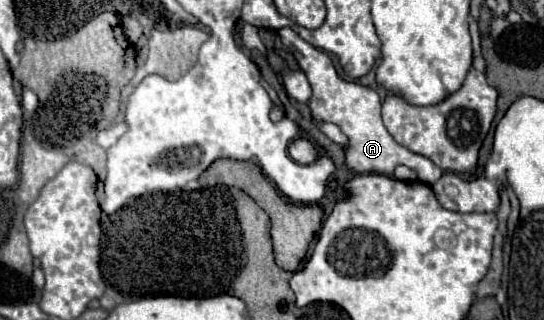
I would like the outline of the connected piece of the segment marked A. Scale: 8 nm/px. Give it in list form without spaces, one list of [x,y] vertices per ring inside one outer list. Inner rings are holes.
[[[281,28],[279,36],[281,36],[283,46],[289,48],[291,52],[295,52],[295,58],[313,88],[311,100],[307,102],[307,106],[311,110],[311,118],[319,120],[319,122],[331,122],[331,124],[339,126],[341,132],[347,136],[349,142],[345,146],[345,162],[351,168],[351,172],[355,172],[355,174],[375,172],[375,174],[389,176],[389,174],[393,174],[395,166],[403,164],[403,166],[415,170],[419,174],[419,178],[423,178],[423,182],[429,186],[443,176],[443,170],[439,166],[435,166],[429,158],[415,156],[413,152],[409,152],[407,148],[403,148],[401,144],[397,144],[393,140],[393,136],[383,126],[381,98],[377,96],[375,90],[361,86],[357,82],[341,80],[337,76],[329,56],[323,54],[321,50],[317,50],[315,46],[311,46],[309,42],[301,40],[291,28]]]

